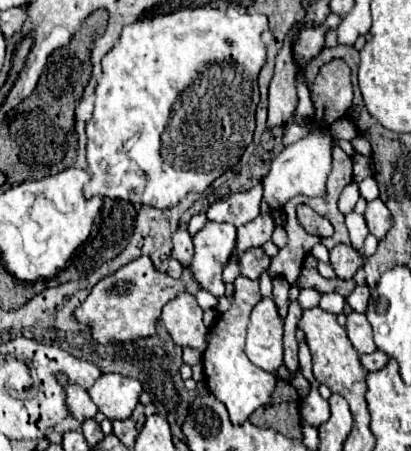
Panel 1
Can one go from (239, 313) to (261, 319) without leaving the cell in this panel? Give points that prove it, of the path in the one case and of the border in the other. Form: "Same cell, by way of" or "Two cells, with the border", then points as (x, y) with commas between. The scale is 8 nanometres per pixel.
Two cells, with the border (263, 297), (252, 310), (247, 327), (245, 351), (252, 364), (266, 372), (276, 374)

